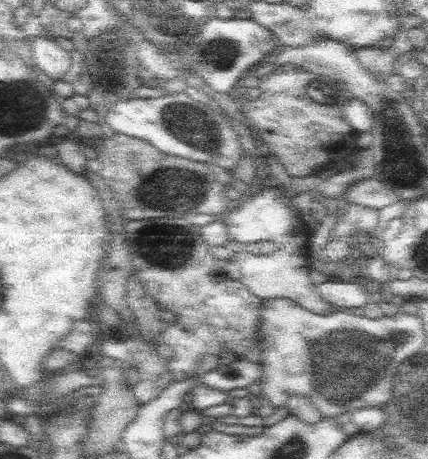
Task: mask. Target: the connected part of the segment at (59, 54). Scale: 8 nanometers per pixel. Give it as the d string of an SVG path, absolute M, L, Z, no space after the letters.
M40 35L32 38L32 55L39 71L54 81L67 77L72 57L54 37Z

